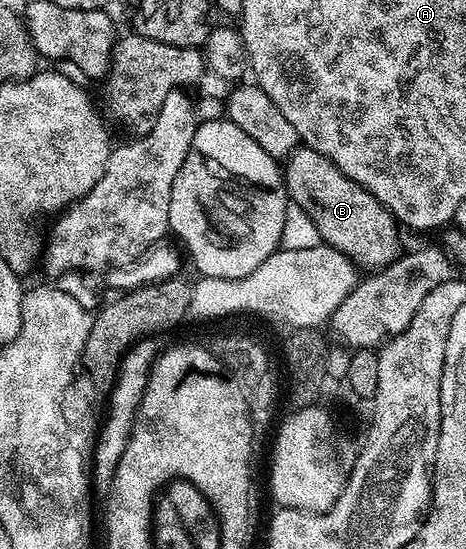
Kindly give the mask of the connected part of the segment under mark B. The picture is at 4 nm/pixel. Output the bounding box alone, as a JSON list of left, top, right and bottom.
[283,144,402,272]

